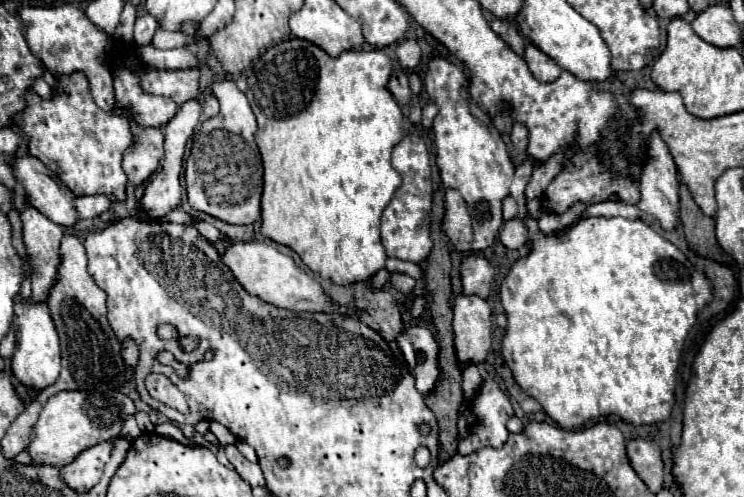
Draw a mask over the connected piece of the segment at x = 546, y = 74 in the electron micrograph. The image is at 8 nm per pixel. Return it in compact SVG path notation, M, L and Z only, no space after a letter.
M534 44L526 46L524 60L526 60L532 76L540 82L554 82L562 74L562 68L552 58L548 58L542 50L538 50Z

